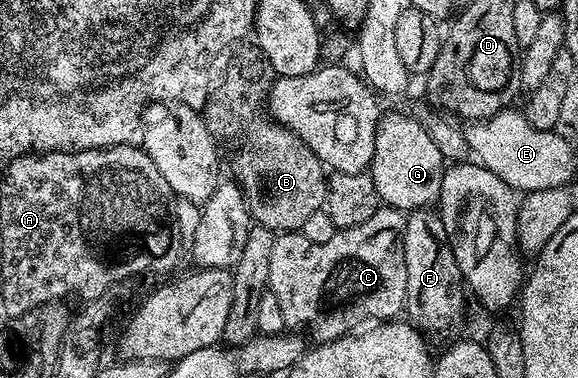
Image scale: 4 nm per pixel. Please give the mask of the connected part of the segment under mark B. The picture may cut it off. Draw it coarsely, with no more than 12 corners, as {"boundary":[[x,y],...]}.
{"boundary":[[252,45],[203,100],[253,224],[296,233],[325,206],[320,158],[266,111]]}

